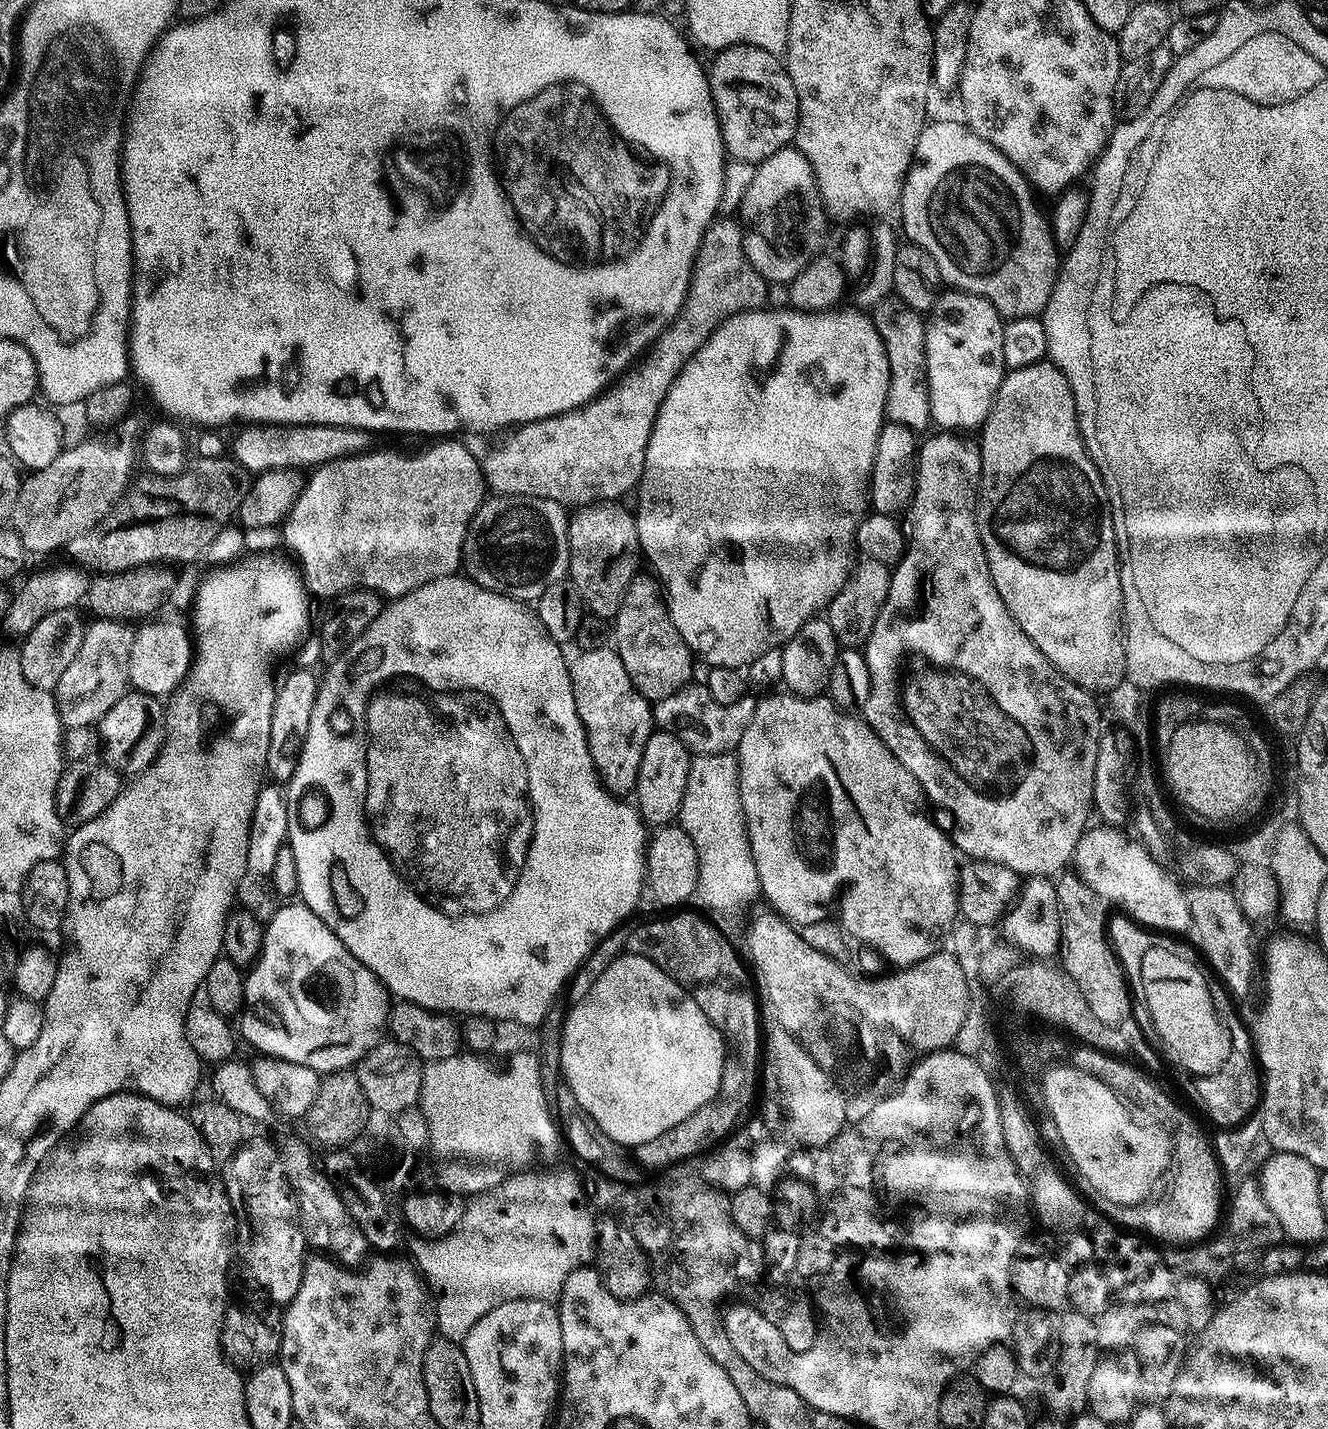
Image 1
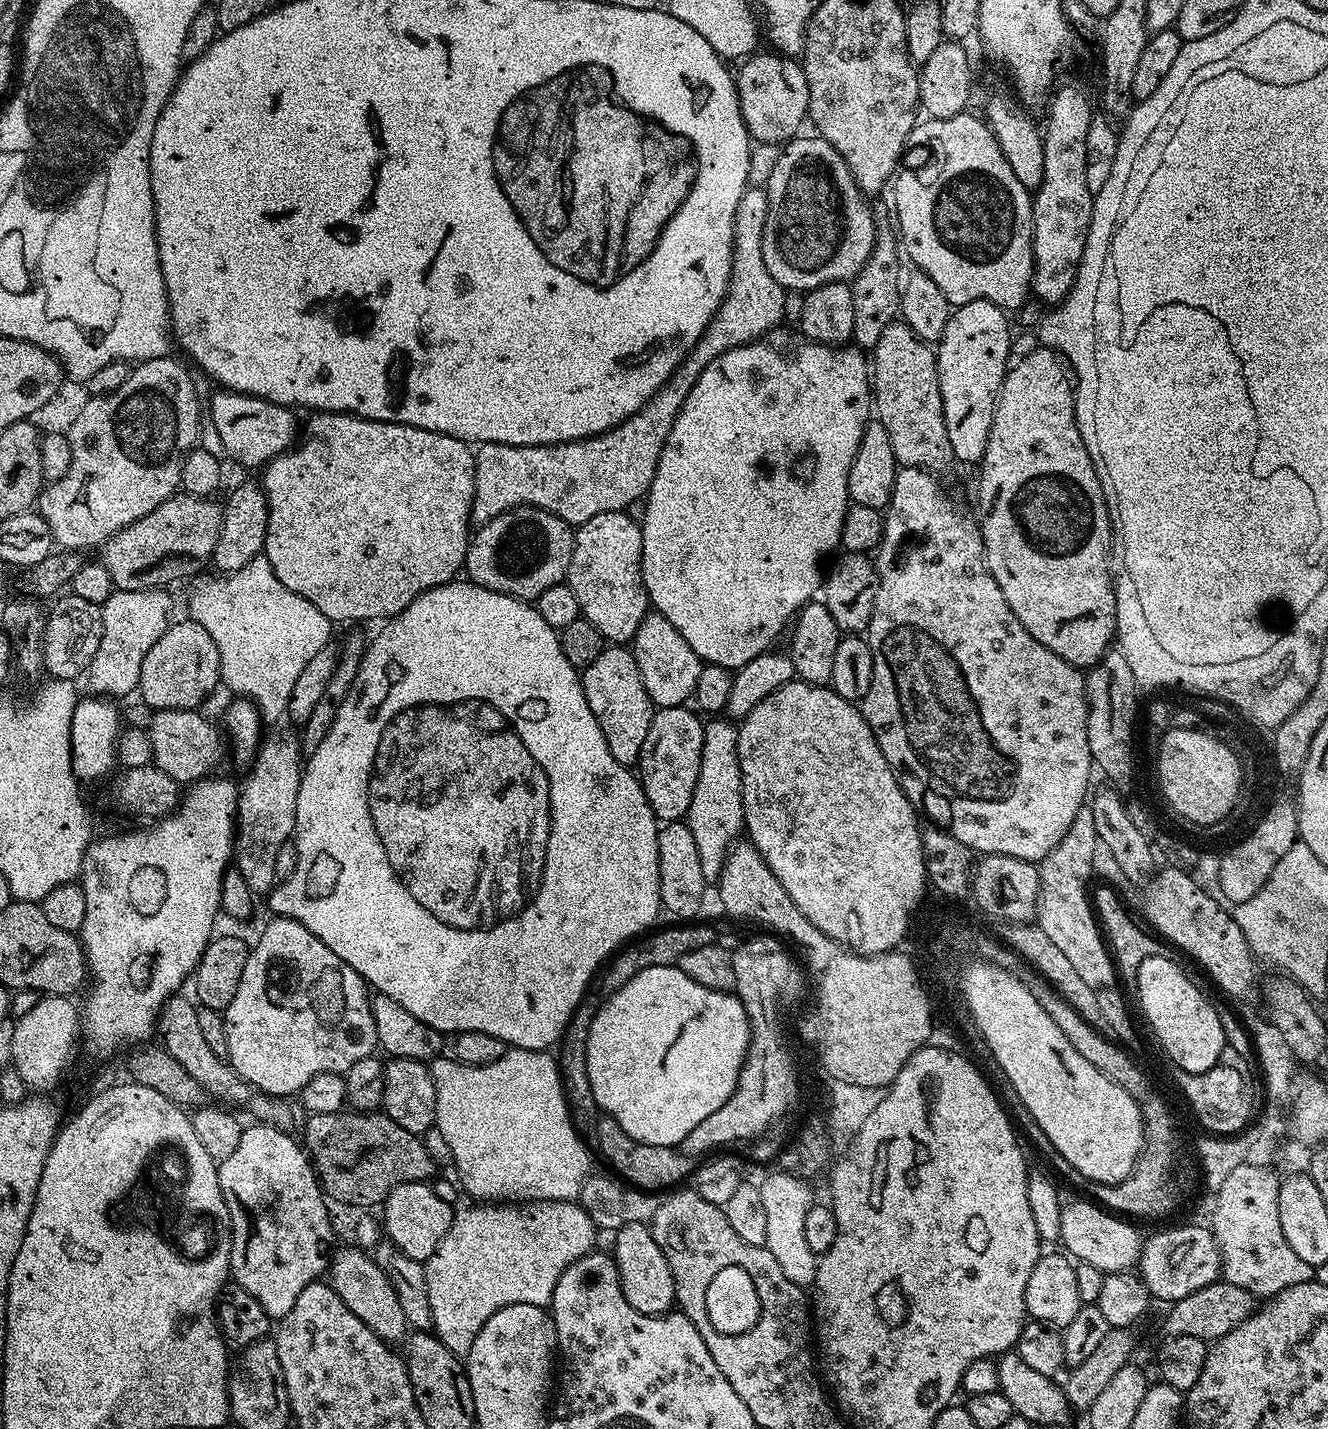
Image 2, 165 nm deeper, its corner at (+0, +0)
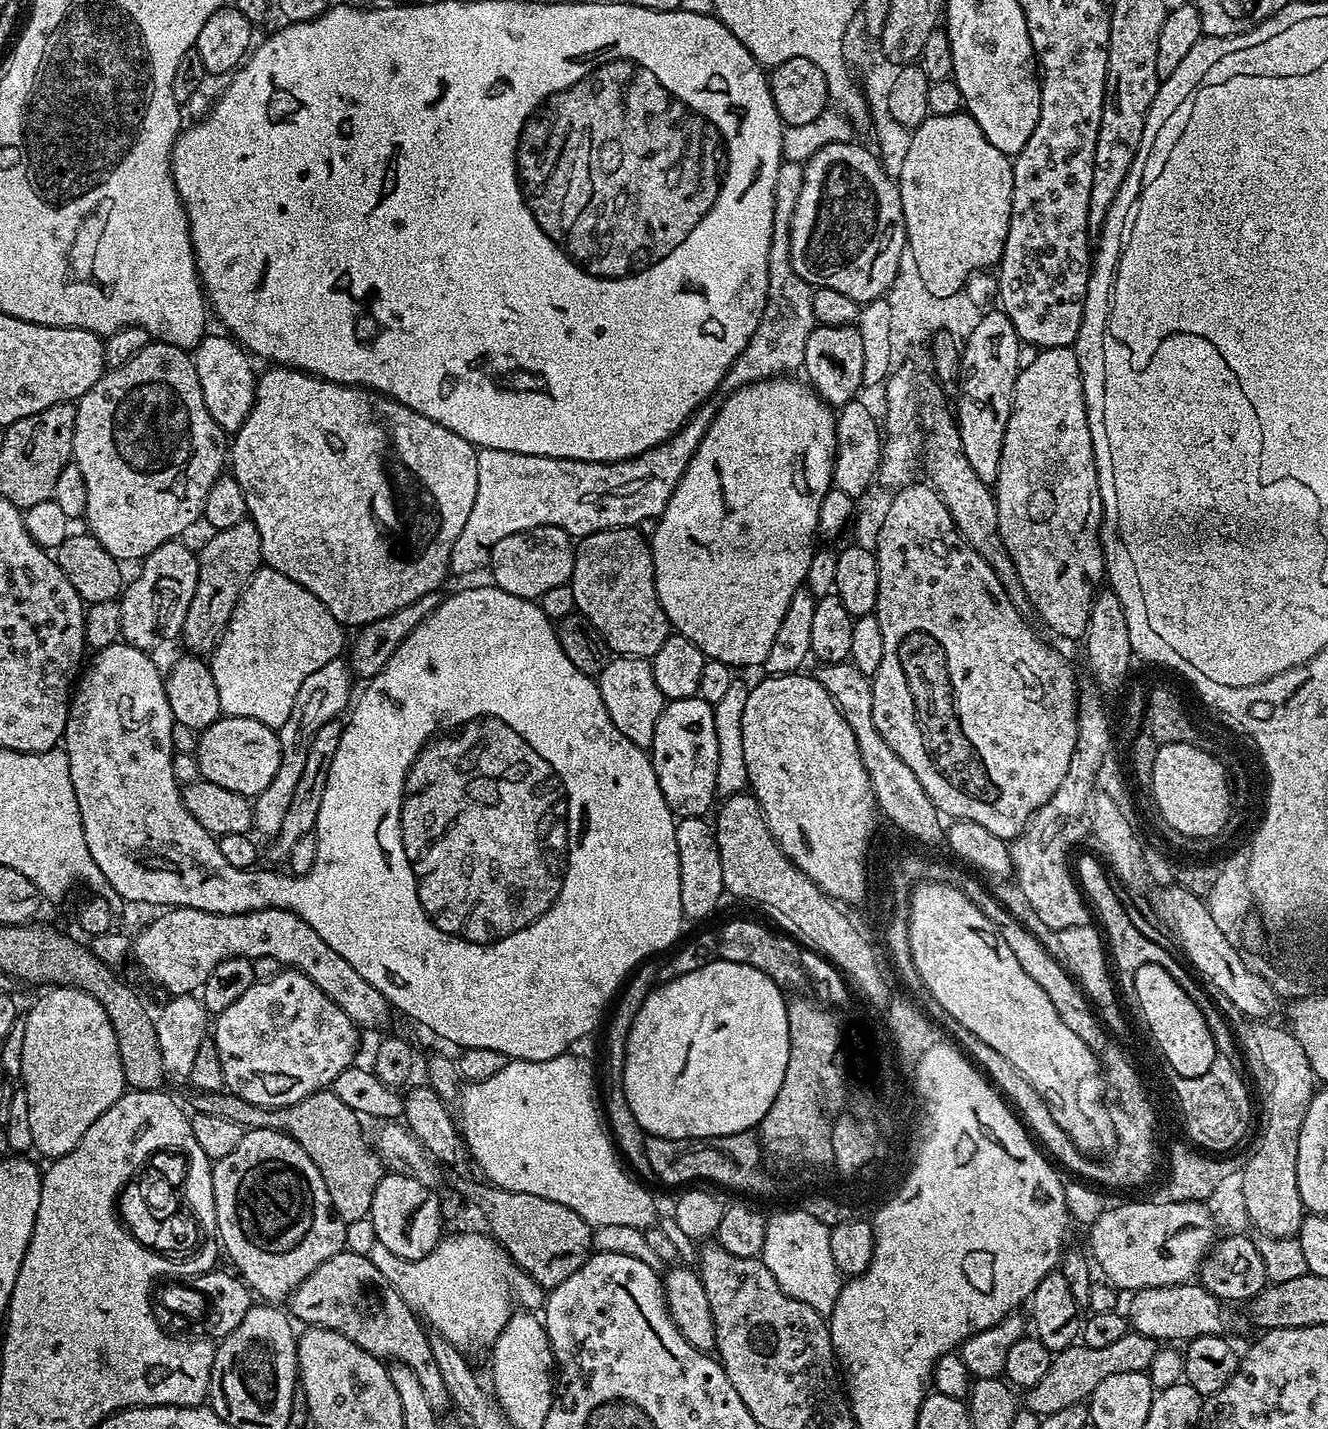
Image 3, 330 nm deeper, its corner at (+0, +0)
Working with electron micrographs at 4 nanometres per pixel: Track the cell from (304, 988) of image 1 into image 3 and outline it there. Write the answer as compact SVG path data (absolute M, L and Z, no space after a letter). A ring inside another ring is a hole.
M280 970L277 976L272 976L269 980L257 979L256 983L250 986L250 990L246 990L246 994L242 994L242 998L234 1002L234 1006L226 1006L226 1010L218 1013L214 1020L214 1032L215 1028L214 1039L218 1058L222 1058L222 1078L225 1089L233 1092L238 1098L246 1098L246 1102L254 1102L263 1108L285 1108L310 1094L327 1089L338 1078L338 1074L342 1074L342 1070L353 1067L355 1060L352 1059L356 1056L356 1047L359 1046L360 1036L362 1036L361 1029L357 1028L355 1022L333 1000L326 998L326 994L318 990L318 986L314 986L314 982L306 978L306 974L295 970Z

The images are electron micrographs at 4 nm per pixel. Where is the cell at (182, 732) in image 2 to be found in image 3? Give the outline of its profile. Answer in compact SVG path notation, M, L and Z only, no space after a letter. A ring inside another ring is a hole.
M221 715L199 736L194 755L201 780L214 782L214 786L222 786L225 790L234 790L234 794L255 798L270 786L274 774L278 774L280 737L275 728L254 722L254 718Z

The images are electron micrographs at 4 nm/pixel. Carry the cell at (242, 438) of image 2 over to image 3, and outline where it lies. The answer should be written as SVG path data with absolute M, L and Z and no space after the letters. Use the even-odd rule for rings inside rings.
M228 334L212 335L205 335L203 342L194 349L198 382L202 385L202 398L206 401L206 410L210 410L210 418L214 418L224 432L235 434L242 422L246 422L256 401L258 372L252 369L253 357L243 344Z

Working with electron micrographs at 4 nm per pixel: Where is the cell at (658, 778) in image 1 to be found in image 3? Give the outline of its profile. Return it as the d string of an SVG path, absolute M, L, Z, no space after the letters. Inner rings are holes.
M699 695L667 701L658 726L654 726L650 755L662 798L666 798L673 816L707 817L713 811L718 800L718 734L714 734L713 705Z

